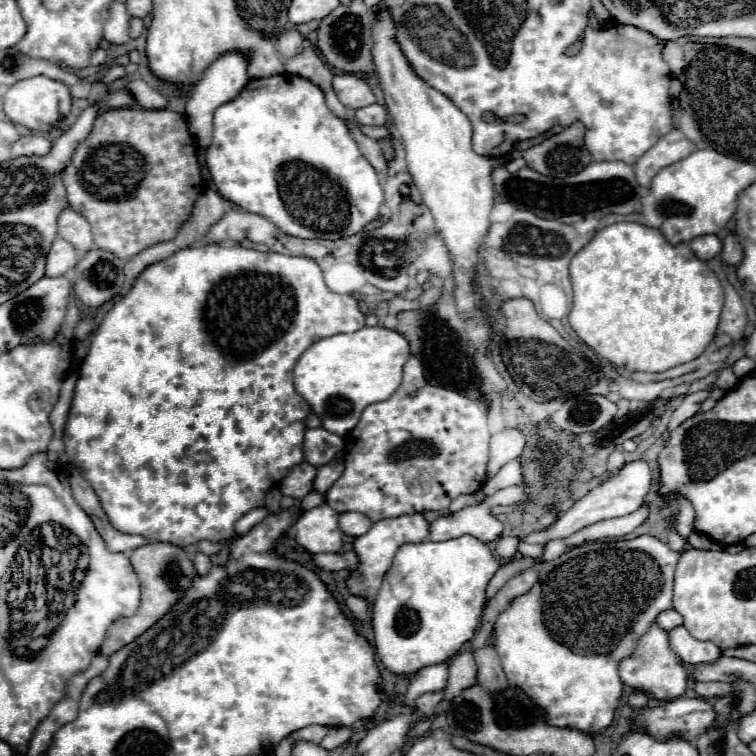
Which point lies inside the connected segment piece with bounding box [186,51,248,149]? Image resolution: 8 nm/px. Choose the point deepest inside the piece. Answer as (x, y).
(225, 78)

